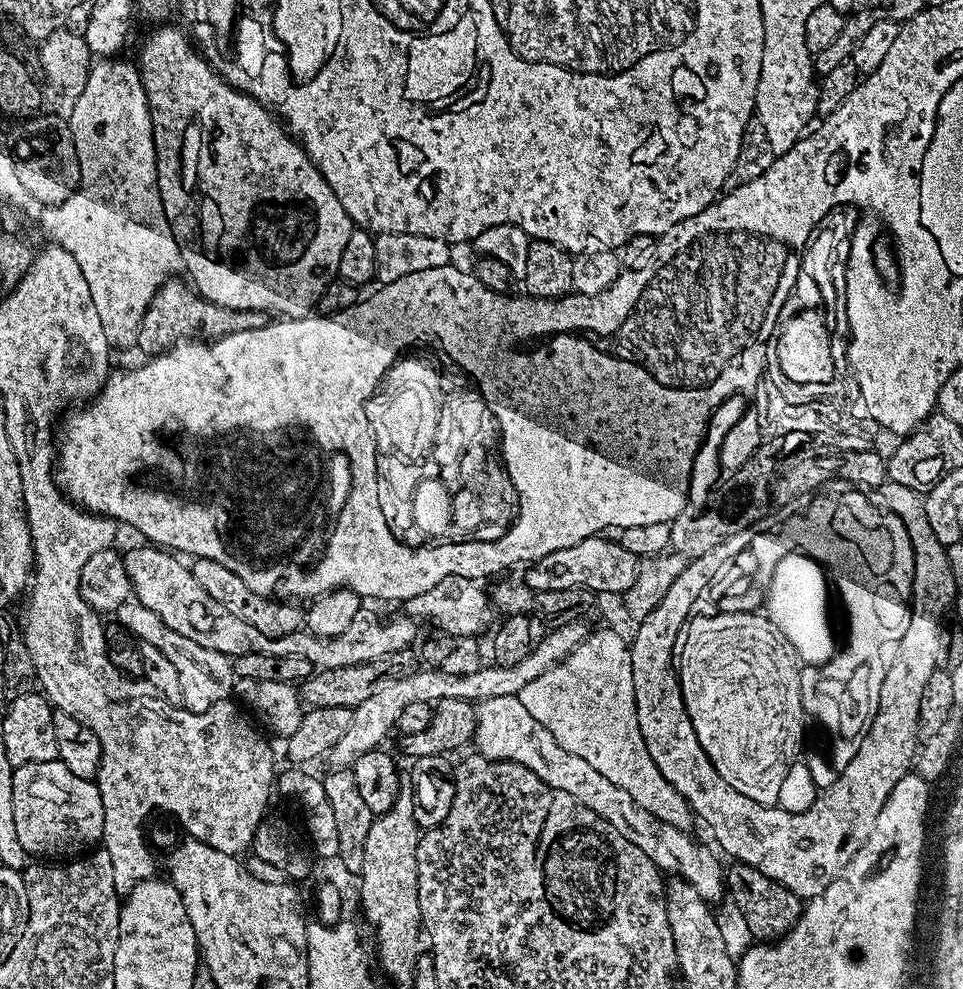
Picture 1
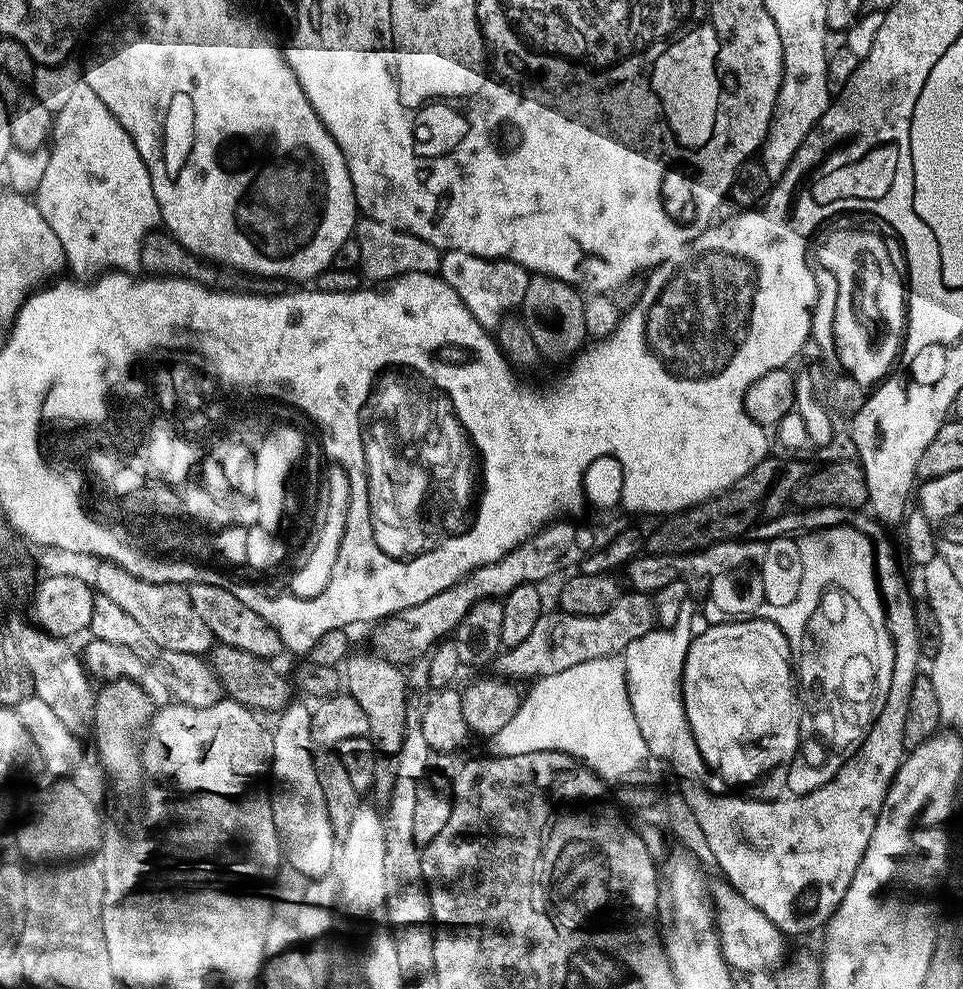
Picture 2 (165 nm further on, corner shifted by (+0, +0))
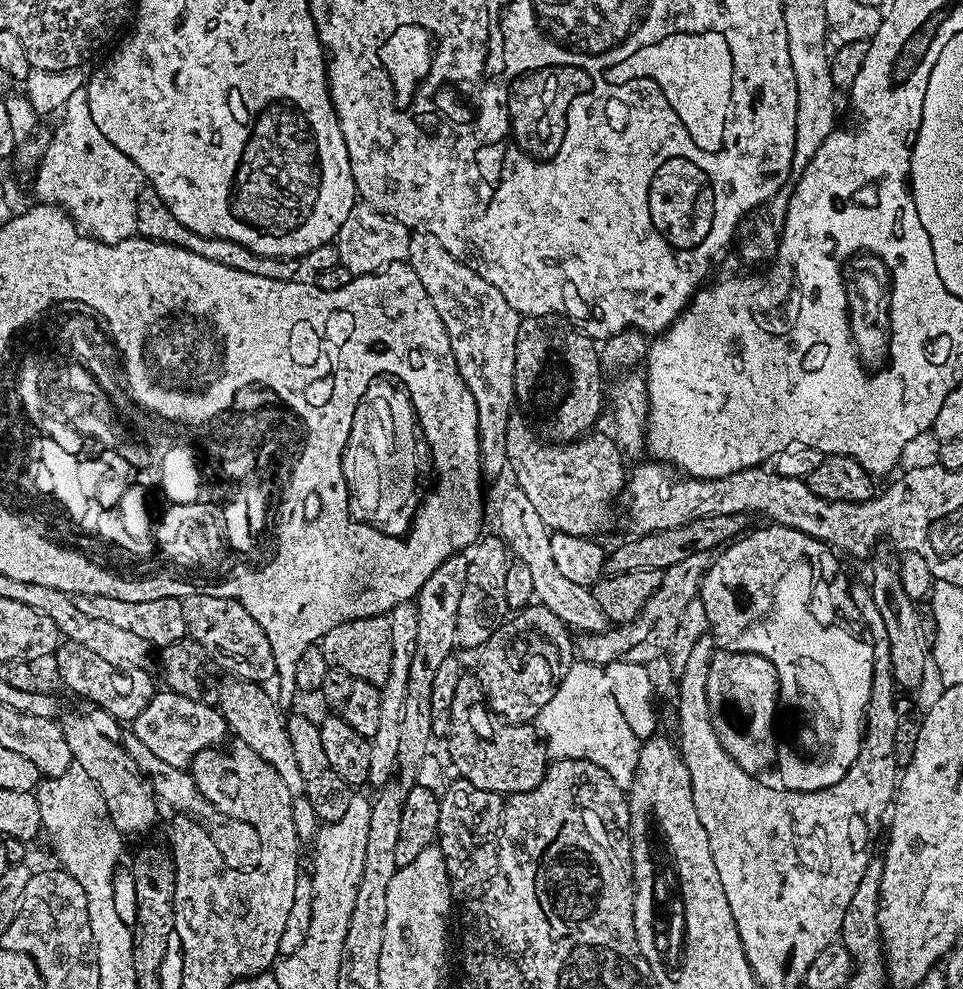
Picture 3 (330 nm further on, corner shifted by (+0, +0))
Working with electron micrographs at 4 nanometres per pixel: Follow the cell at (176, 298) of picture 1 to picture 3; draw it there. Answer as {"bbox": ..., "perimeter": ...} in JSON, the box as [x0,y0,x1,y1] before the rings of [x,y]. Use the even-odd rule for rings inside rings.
{"bbox":[136,186,302,280],"perimeter":[[[150,186],[141,187],[136,203],[136,236],[145,240],[157,240],[170,246],[178,246],[182,250],[190,250],[198,254],[198,258],[206,258],[209,262],[218,262],[218,266],[226,266],[230,270],[242,270],[246,274],[258,274],[258,278],[270,278],[271,280],[296,280],[299,272],[302,272],[302,264],[299,259],[291,256],[263,256],[254,254],[246,246],[238,242],[230,242],[226,238],[214,238],[194,234],[194,230],[186,230],[174,214],[162,202],[159,194]]]}

